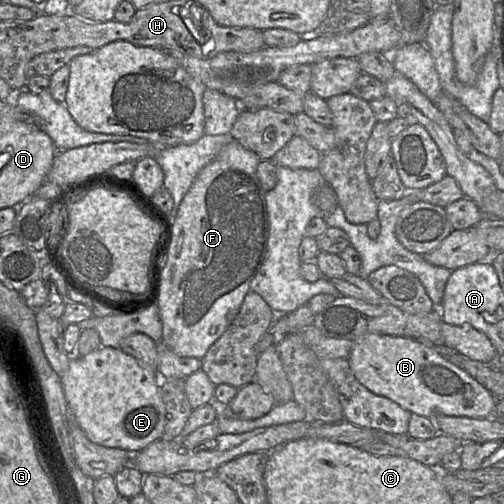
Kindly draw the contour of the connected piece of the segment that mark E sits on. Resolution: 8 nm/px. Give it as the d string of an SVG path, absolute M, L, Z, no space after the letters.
M101 346L85 356L71 356L61 384L68 407L93 443L135 454L162 438L165 406L160 378L120 348Z

